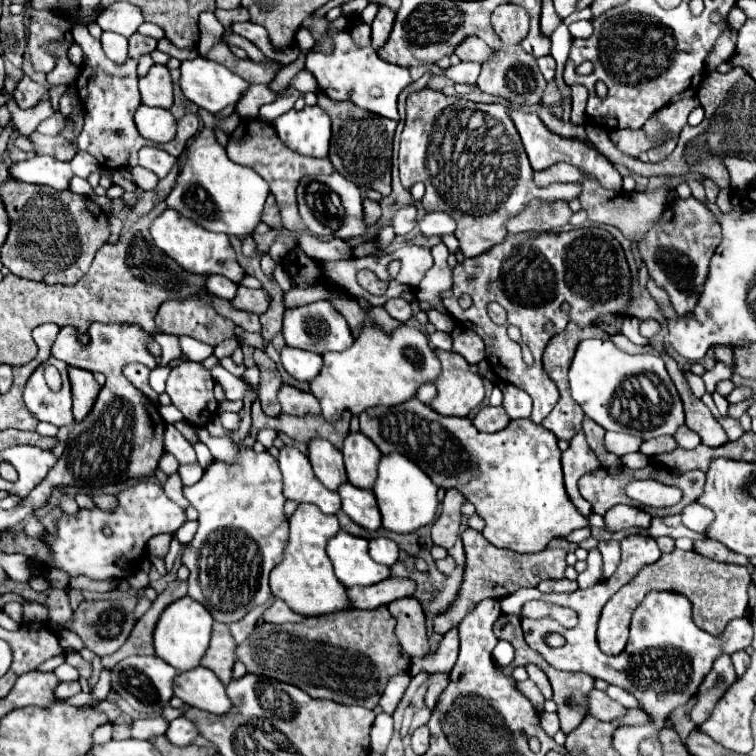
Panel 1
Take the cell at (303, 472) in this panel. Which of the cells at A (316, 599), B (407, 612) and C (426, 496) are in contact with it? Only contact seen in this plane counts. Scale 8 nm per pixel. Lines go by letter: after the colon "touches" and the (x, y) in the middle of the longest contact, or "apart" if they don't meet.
A: touches (317, 507)
B: apart
C: apart

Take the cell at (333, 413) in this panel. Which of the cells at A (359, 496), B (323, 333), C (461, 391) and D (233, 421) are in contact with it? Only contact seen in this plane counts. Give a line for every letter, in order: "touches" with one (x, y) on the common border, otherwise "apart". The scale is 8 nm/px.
A: apart
B: touches (342, 350)
C: touches (440, 364)
D: apart

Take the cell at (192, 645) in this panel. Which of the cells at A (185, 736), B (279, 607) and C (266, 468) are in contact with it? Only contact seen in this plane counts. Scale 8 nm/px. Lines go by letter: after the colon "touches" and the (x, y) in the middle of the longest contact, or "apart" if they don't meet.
A: apart
B: apart
C: touches (202, 605)

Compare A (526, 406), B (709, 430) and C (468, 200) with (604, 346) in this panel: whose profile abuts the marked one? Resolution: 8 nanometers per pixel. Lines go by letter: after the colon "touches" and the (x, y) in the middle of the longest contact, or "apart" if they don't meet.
A: apart
B: touches (675, 386)
C: apart

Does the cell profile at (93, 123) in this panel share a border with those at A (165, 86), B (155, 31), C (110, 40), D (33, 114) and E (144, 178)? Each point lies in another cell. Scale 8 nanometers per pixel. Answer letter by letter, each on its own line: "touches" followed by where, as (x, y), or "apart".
A: touches (139, 90)
B: touches (147, 35)
C: touches (104, 51)
D: apart
E: touches (128, 167)

